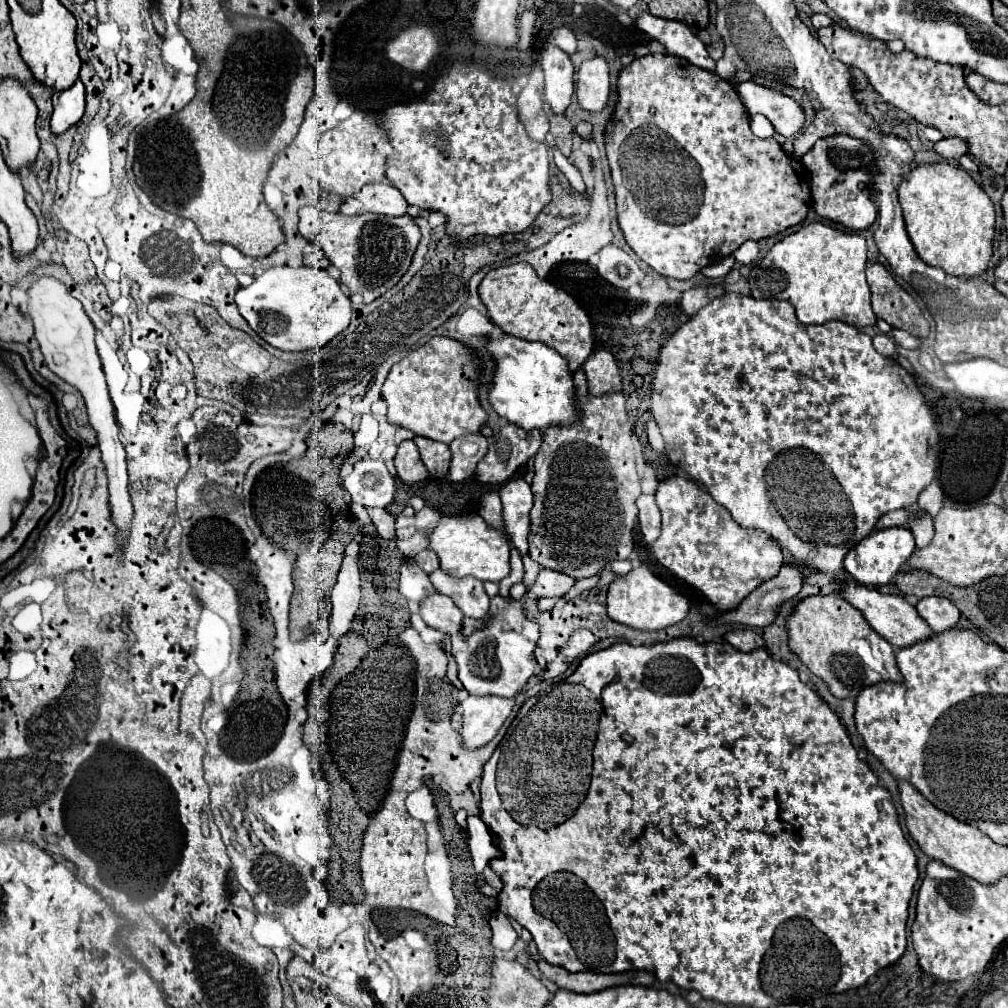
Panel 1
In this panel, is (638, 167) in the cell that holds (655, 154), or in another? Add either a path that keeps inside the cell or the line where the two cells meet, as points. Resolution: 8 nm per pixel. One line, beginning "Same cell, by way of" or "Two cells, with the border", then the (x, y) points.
Same cell, by way of (649, 165)

